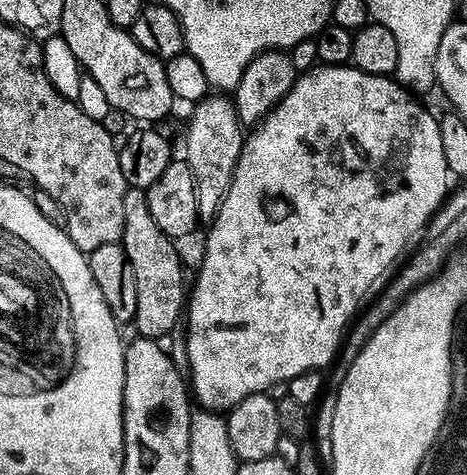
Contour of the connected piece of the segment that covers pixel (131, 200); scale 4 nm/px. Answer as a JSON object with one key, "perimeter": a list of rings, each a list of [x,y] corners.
{"perimeter":[[[129,187],[126,201],[122,201],[126,208],[126,221],[124,222],[124,238],[122,240],[126,249],[126,257],[134,269],[134,281],[138,281],[138,309],[135,321],[138,327],[139,338],[163,340],[163,335],[168,335],[176,327],[176,322],[181,322],[186,311],[186,283],[184,287],[184,263],[180,260],[180,251],[177,244],[162,229],[158,229],[158,221],[150,214],[148,196],[143,187]]]}

